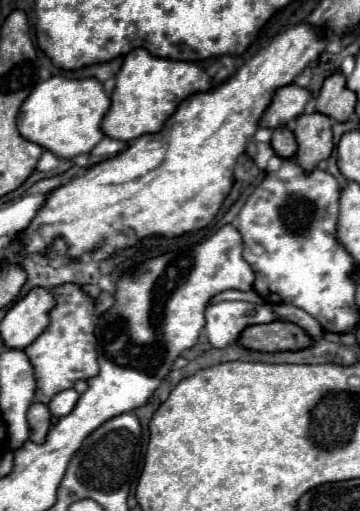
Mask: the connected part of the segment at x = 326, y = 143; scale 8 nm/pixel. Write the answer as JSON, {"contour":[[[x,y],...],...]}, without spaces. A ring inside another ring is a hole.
{"contour":[[[318,111],[302,113],[296,119],[296,161],[306,169],[314,169],[322,159],[328,159],[332,153],[332,119]]]}

